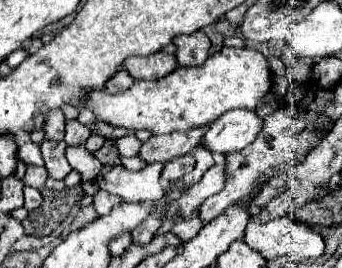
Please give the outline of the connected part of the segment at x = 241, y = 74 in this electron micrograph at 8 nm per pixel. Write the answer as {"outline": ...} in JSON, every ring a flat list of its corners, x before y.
{"outline":[[224,47,210,55,200,67,178,67,170,75,156,81,136,81,132,89,124,93,90,93,90,105,94,115,112,125,126,127,128,131,146,129,152,135,164,135,172,131,188,131,206,127,220,115,232,109,254,111,264,105,264,97,272,89,272,69,268,57,254,49]]}

